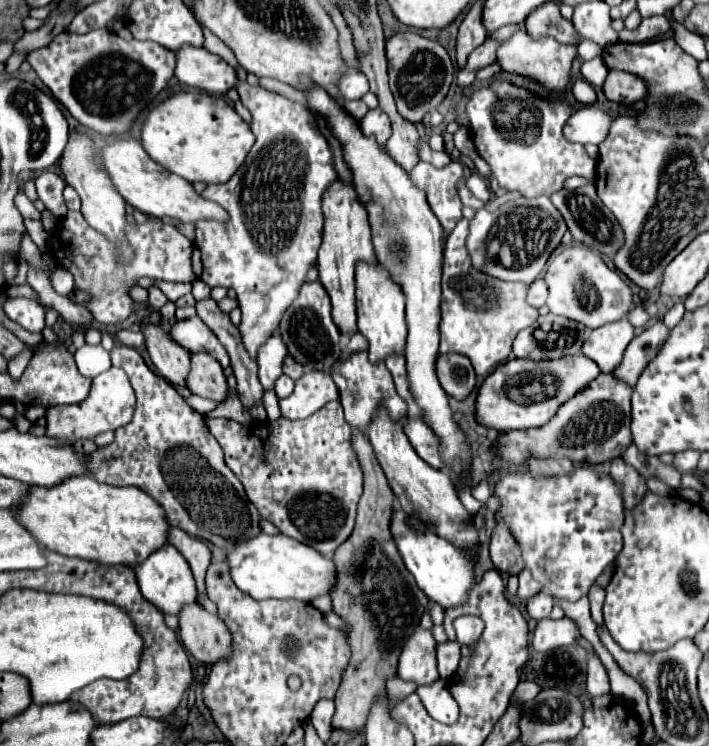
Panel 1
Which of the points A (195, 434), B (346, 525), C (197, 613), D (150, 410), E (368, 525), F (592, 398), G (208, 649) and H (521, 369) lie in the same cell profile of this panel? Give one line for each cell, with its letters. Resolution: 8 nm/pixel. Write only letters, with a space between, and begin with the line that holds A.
A D
B
C G
E
F
H

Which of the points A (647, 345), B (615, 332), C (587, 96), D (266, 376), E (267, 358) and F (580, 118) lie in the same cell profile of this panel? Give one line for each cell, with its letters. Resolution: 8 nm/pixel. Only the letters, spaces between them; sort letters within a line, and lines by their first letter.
A
B
C
D E
F

